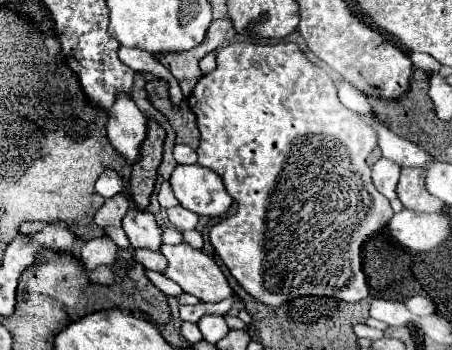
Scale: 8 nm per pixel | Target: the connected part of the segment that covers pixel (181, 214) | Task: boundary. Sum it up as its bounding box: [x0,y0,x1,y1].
[167,206,199,232]

